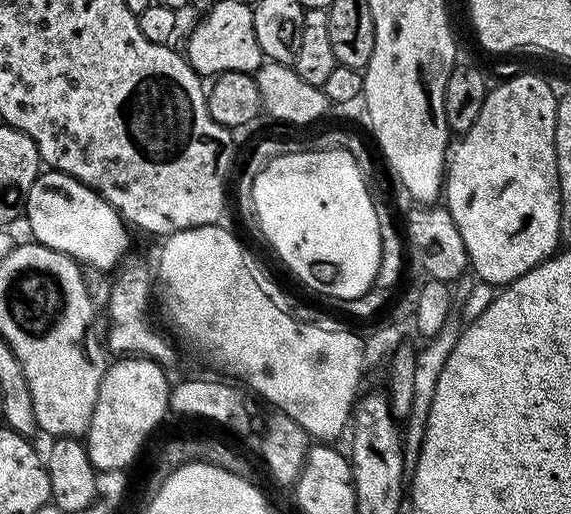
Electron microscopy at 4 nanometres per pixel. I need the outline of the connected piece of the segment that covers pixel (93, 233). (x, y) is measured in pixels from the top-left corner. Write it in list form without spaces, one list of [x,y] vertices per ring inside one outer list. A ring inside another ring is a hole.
[[[40,172],[39,177],[33,183],[33,187],[29,187],[27,192],[25,221],[26,217],[27,225],[31,228],[30,236],[34,240],[45,247],[53,247],[53,251],[61,251],[65,255],[69,255],[84,267],[92,265],[95,269],[113,268],[112,270],[114,270],[124,260],[122,257],[126,255],[127,248],[131,245],[131,237],[127,234],[129,226],[121,214],[96,189],[90,189],[85,183],[81,183],[64,173]]]

